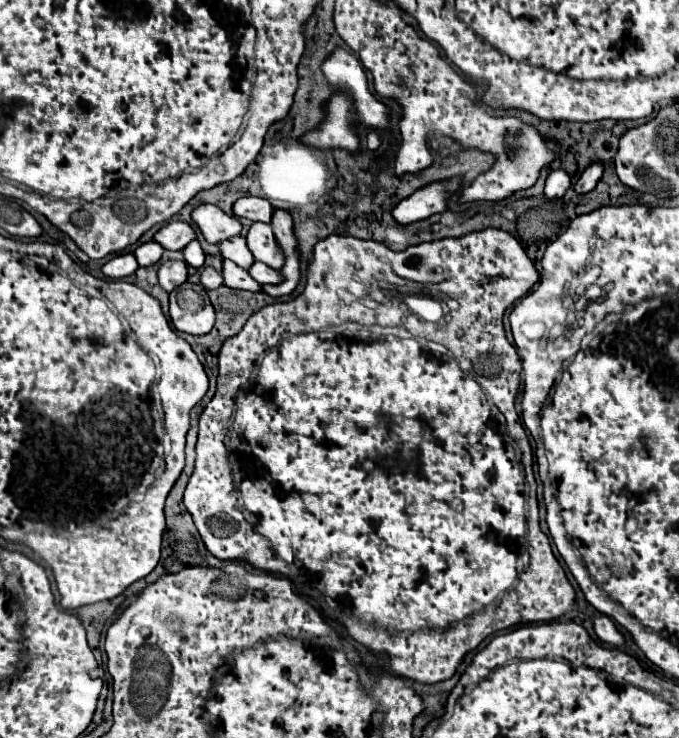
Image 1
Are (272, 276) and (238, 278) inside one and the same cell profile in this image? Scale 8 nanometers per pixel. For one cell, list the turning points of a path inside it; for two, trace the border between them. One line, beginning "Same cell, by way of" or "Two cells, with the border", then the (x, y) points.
Two cells, with the border (248, 270), (248, 273), (258, 283), (260, 283), (261, 286)

